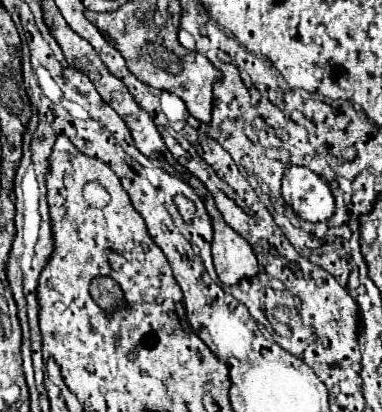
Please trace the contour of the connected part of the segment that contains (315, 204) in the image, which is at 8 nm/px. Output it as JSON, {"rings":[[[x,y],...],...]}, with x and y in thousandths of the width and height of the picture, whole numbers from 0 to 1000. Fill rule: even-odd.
{"rings":[[[749,405],[738,478],[796,536],[853,536],[874,517],[874,478],[859,444],[801,405]]]}

